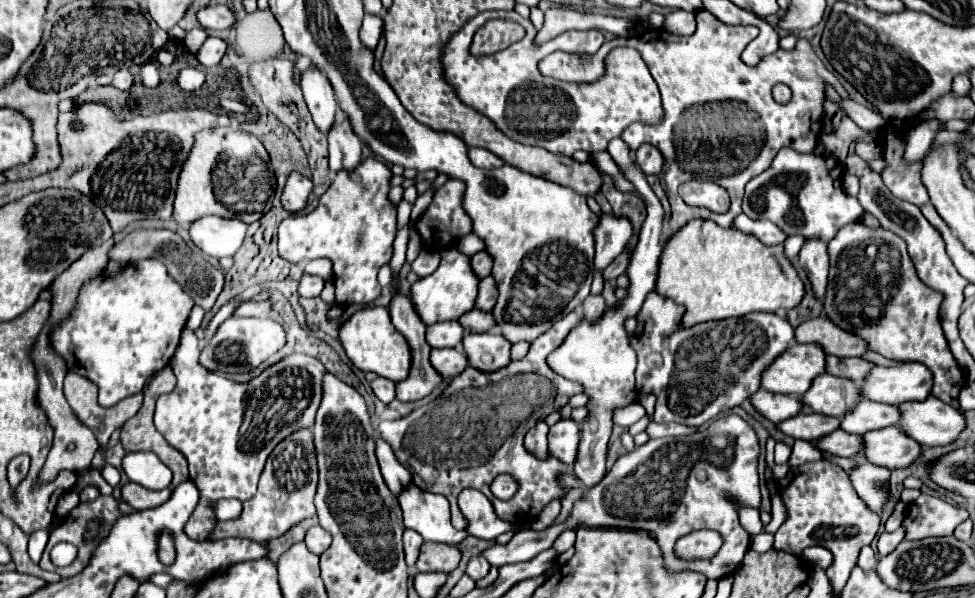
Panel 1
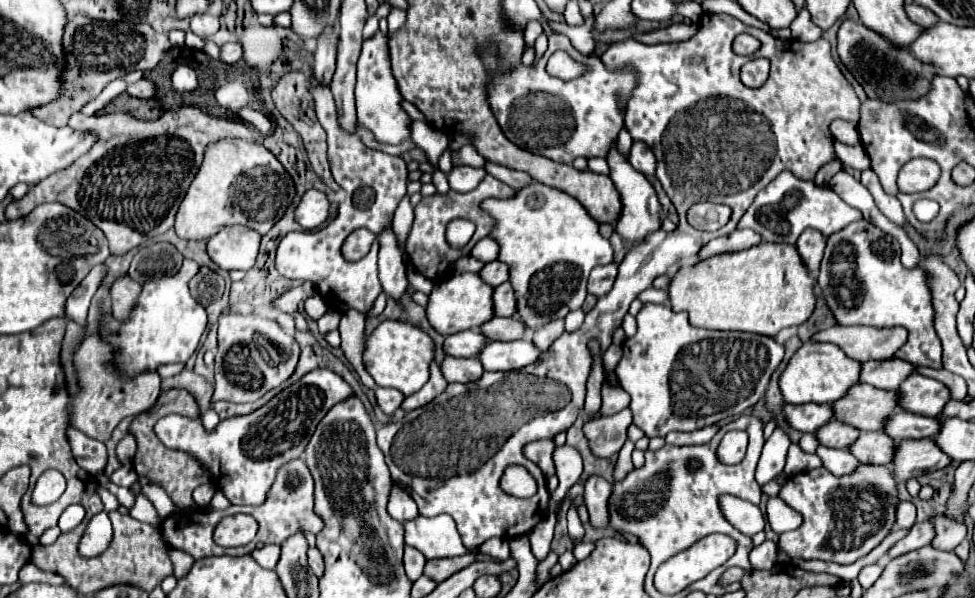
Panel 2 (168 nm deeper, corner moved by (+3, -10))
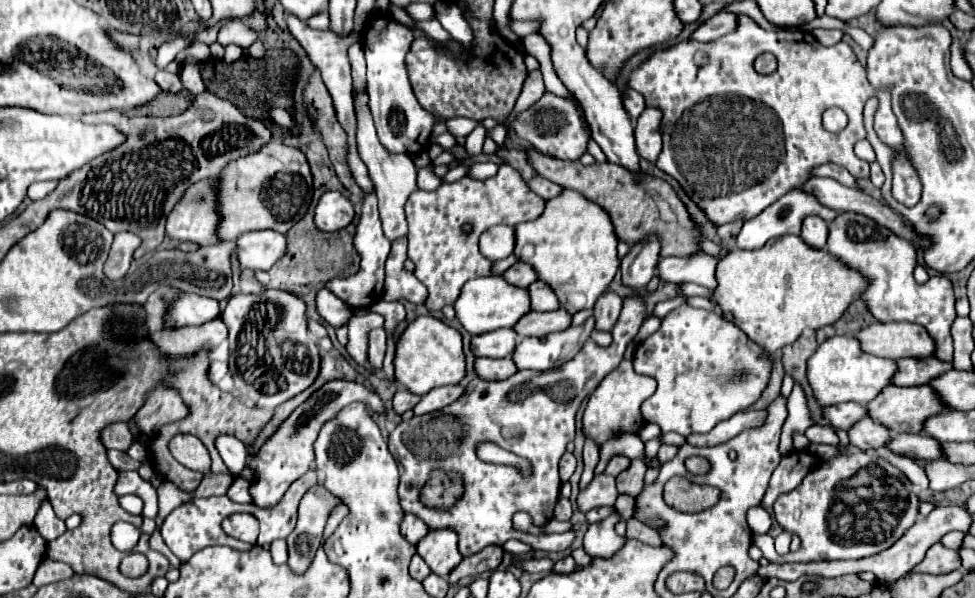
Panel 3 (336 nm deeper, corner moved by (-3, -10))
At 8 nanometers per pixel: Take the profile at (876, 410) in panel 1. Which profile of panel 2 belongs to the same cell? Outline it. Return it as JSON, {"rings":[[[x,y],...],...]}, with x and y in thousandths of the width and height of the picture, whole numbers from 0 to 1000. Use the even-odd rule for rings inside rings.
{"rings":[[[921,686],[921,692],[917,692],[913,706],[909,706],[909,719],[905,722],[913,726],[913,732],[919,732],[919,739],[923,739],[927,732],[956,732],[962,722],[962,716],[964,712],[960,699]]]}

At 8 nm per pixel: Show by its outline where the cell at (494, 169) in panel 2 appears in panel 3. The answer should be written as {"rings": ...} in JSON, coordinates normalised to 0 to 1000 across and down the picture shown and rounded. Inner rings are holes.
{"rings":[[[550,294],[548,301],[544,301],[542,311],[544,311],[552,328],[556,328],[558,334],[564,334],[564,331],[568,331],[568,328],[574,328],[576,318],[578,318],[576,311],[568,308],[568,304],[564,304],[564,301],[556,298],[556,294]]]}

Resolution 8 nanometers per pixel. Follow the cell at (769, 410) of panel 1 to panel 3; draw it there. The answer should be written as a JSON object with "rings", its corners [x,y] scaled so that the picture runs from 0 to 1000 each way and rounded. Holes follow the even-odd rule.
{"rings":[[[868,672],[868,676],[857,676],[857,679],[849,679],[845,696],[851,702],[853,712],[864,716],[864,719],[872,719],[878,706],[882,706],[884,699],[890,696],[888,679],[878,676],[878,672]]]}

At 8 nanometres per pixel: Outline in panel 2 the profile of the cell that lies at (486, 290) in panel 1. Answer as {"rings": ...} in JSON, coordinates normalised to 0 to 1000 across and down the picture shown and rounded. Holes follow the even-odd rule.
{"rings":[[[517,472],[507,482],[507,528],[525,528],[529,522],[529,502],[525,478]]]}

